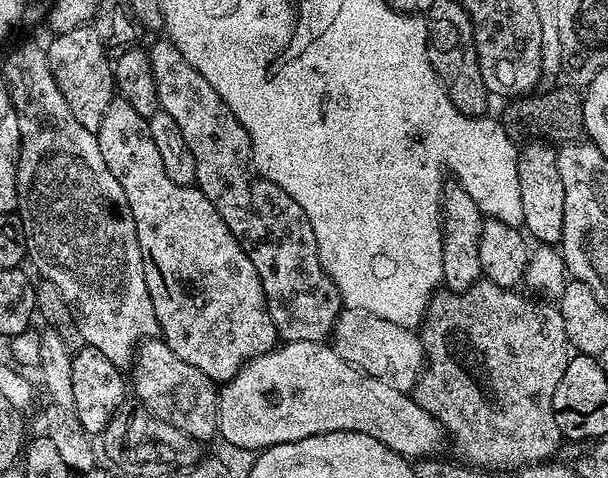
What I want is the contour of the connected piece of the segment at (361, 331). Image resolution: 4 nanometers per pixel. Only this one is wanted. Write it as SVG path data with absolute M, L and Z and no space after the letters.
M340 310L329 343L349 365L398 391L414 392L415 384L425 371L422 338L410 327L393 325L393 321L384 321L369 313Z

